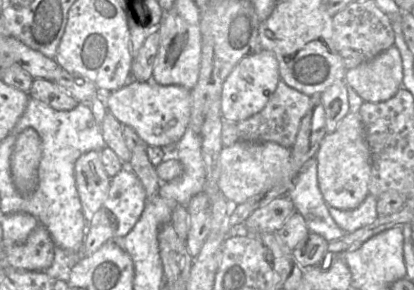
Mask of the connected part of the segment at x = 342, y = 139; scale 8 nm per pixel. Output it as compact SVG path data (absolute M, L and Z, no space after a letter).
M358 112L347 114L339 122L335 131L325 135L315 158L318 185L329 206L341 210L352 210L370 194L368 185L371 174L371 153Z

